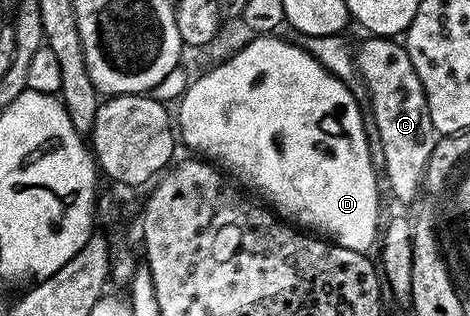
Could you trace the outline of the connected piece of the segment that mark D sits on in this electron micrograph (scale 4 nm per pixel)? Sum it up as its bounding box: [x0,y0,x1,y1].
[177,35,380,253]

